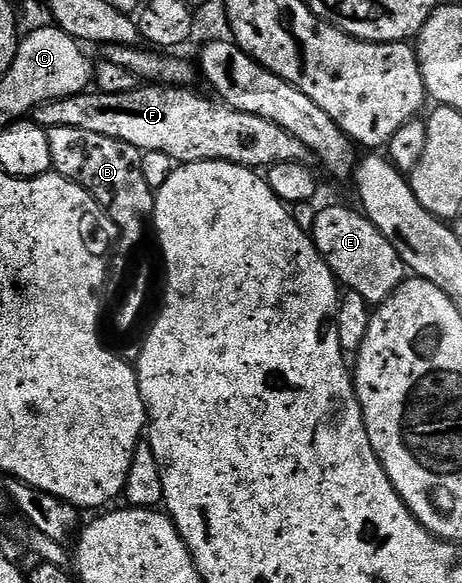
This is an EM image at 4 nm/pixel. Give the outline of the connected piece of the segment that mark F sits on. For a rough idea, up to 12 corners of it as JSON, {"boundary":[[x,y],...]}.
{"boundary":[[188,86],[85,90],[38,105],[90,130],[180,164],[264,170],[312,151]]}

